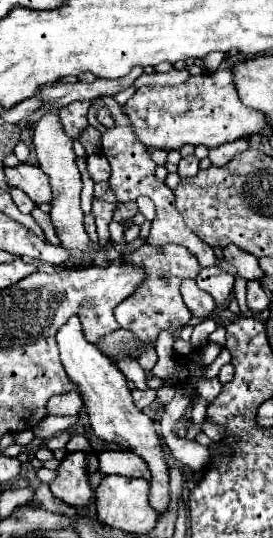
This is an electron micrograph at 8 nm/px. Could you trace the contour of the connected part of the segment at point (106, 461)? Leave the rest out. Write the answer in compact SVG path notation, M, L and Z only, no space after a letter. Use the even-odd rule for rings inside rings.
M125 449L99 453L99 471L105 475L149 479L149 467L147 467L145 459L139 459L137 453L125 451Z

